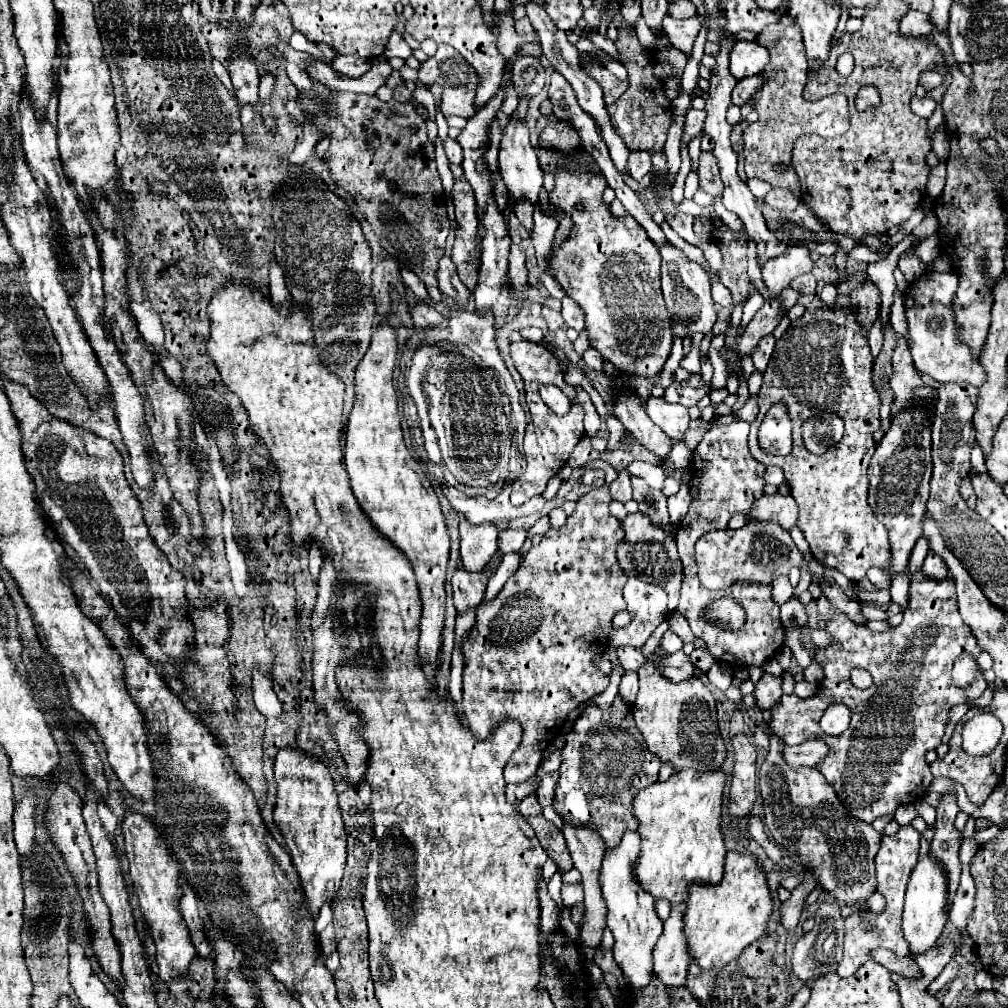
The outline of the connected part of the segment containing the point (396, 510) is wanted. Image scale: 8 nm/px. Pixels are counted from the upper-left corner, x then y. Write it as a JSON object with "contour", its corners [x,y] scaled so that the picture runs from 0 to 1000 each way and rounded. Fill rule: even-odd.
{"contour":[[[378,317],[370,329],[368,343],[356,365],[352,367],[352,401],[346,411],[342,429],[342,464],[348,476],[348,486],[356,496],[356,502],[410,560],[420,609],[418,609],[418,633],[416,651],[424,671],[432,673],[436,631],[441,613],[441,565],[445,556],[445,530],[436,504],[434,490],[414,456],[408,454],[398,429],[394,393],[390,387],[390,365],[394,355],[394,329]]]}

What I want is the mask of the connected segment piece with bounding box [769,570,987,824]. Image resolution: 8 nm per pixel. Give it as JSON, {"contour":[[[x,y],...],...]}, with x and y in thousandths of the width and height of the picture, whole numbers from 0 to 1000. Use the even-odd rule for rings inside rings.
{"contour":[[[914,565],[904,573],[902,599],[892,621],[878,627],[864,627],[844,617],[838,609],[828,609],[818,625],[828,631],[830,639],[809,647],[809,655],[818,665],[811,688],[801,694],[791,688],[777,688],[773,698],[765,702],[763,720],[779,738],[795,738],[816,728],[813,712],[822,698],[840,698],[846,706],[844,718],[834,730],[820,730],[822,750],[811,762],[826,778],[836,800],[848,812],[864,817],[876,808],[888,808],[894,798],[914,794],[922,784],[926,768],[918,748],[934,738],[941,702],[967,696],[979,683],[973,667],[961,683],[949,683],[943,675],[945,657],[955,647],[969,653],[973,643],[963,623],[951,611],[945,575],[924,575]],[[846,663],[864,667],[866,679],[860,685],[850,685],[842,677]],[[822,681],[830,688],[822,688]]]}

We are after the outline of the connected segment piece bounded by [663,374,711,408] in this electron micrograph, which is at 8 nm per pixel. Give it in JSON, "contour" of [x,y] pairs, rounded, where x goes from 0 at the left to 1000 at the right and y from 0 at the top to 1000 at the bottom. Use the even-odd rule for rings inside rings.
{"contour":[[[686,373],[682,379],[668,379],[660,391],[658,391],[658,397],[662,399],[672,399],[676,403],[689,403],[697,393],[701,393],[705,389],[705,383],[703,381],[697,381],[695,379],[695,373]]]}

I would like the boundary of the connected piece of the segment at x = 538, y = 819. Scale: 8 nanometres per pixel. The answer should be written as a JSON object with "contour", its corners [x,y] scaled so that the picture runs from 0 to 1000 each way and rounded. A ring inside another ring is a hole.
{"contour":[[[539,806],[533,808],[533,810],[523,810],[523,813],[525,813],[525,817],[529,819],[529,823],[531,823],[537,839],[541,841],[541,845],[543,845],[545,849],[549,849],[549,853],[553,855],[553,859],[555,859],[559,865],[563,865],[563,863],[566,861],[566,847],[563,845],[561,831],[559,831],[557,823],[555,823],[549,815],[545,815],[545,813],[539,810]]]}

